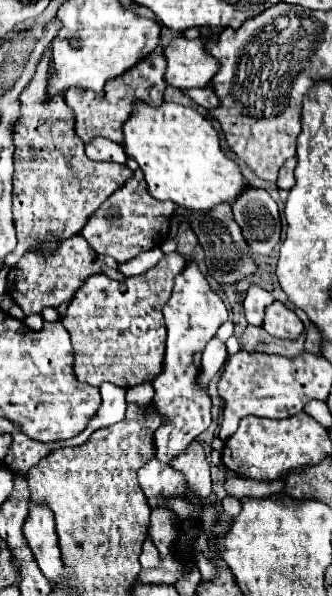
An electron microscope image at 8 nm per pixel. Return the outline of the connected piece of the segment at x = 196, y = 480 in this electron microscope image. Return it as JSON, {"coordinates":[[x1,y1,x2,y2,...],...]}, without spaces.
{"coordinates":[[192,442,186,452,178,454,170,466,178,472,184,474,188,490,192,496,206,500,208,494,212,492,212,480,210,480,210,464,206,462,204,450,200,446,200,442]]}

